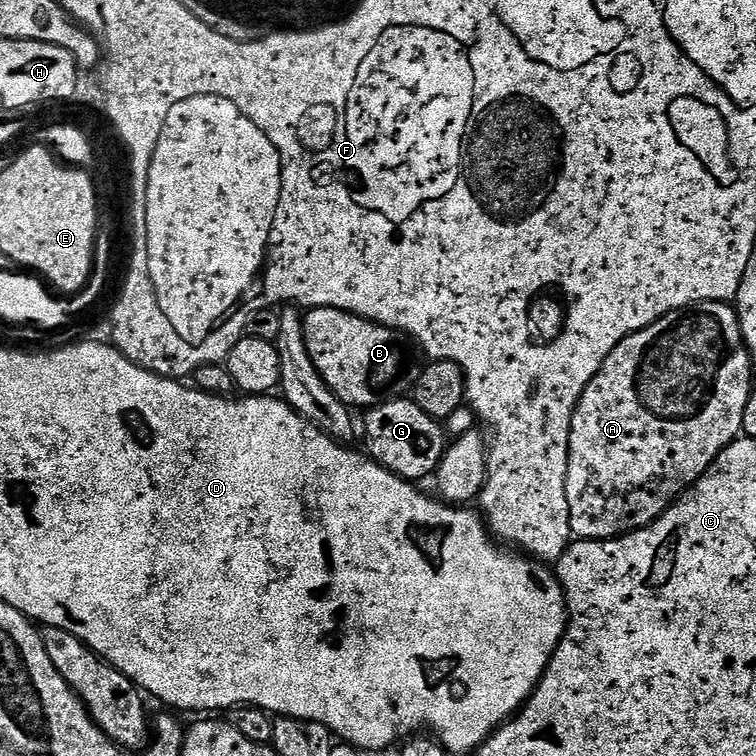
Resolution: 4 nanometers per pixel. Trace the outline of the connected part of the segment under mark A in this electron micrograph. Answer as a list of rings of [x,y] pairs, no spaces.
[[[707,300],[701,304],[692,304],[688,308],[679,308],[622,338],[614,350],[602,362],[598,374],[586,386],[582,398],[572,415],[570,424],[570,446],[568,447],[568,473],[566,474],[566,498],[570,502],[570,526],[577,540],[613,540],[616,536],[625,536],[627,532],[636,532],[653,524],[666,509],[672,507],[689,488],[700,481],[700,476],[722,454],[722,450],[737,439],[744,431],[746,402],[754,391],[752,384],[752,364],[754,357],[748,353],[744,335],[740,329],[740,317],[733,305],[718,300]]]

